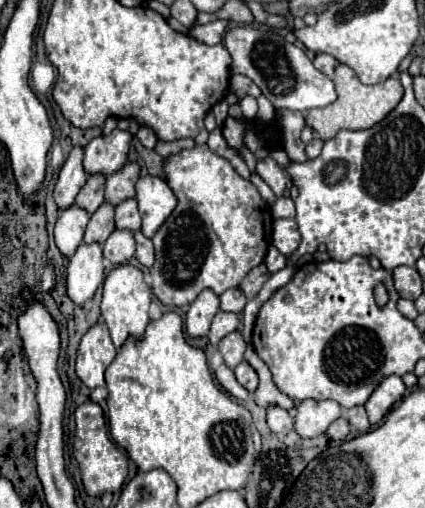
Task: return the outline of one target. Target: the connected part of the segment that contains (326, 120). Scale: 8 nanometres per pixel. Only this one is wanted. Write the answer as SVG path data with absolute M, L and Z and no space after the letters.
M344 64L336 66L332 80L336 82L336 88L338 88L338 100L330 106L320 108L320 110L308 110L306 112L306 126L312 128L314 136L320 138L320 140L330 140L342 128L346 128L346 130L372 128L374 124L384 120L398 106L398 102L402 100L402 94L404 94L404 88L398 82L398 78L392 76L382 84L366 86L358 80L356 72L350 66L344 66Z

